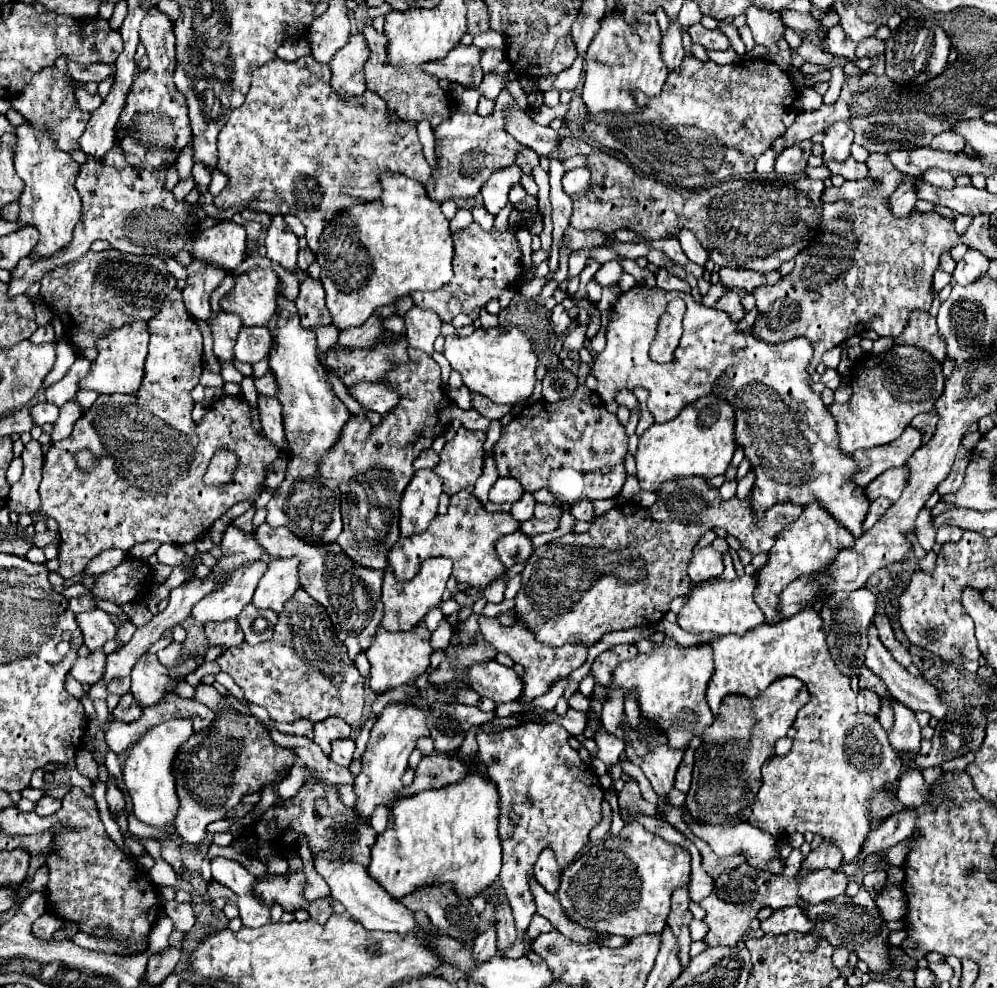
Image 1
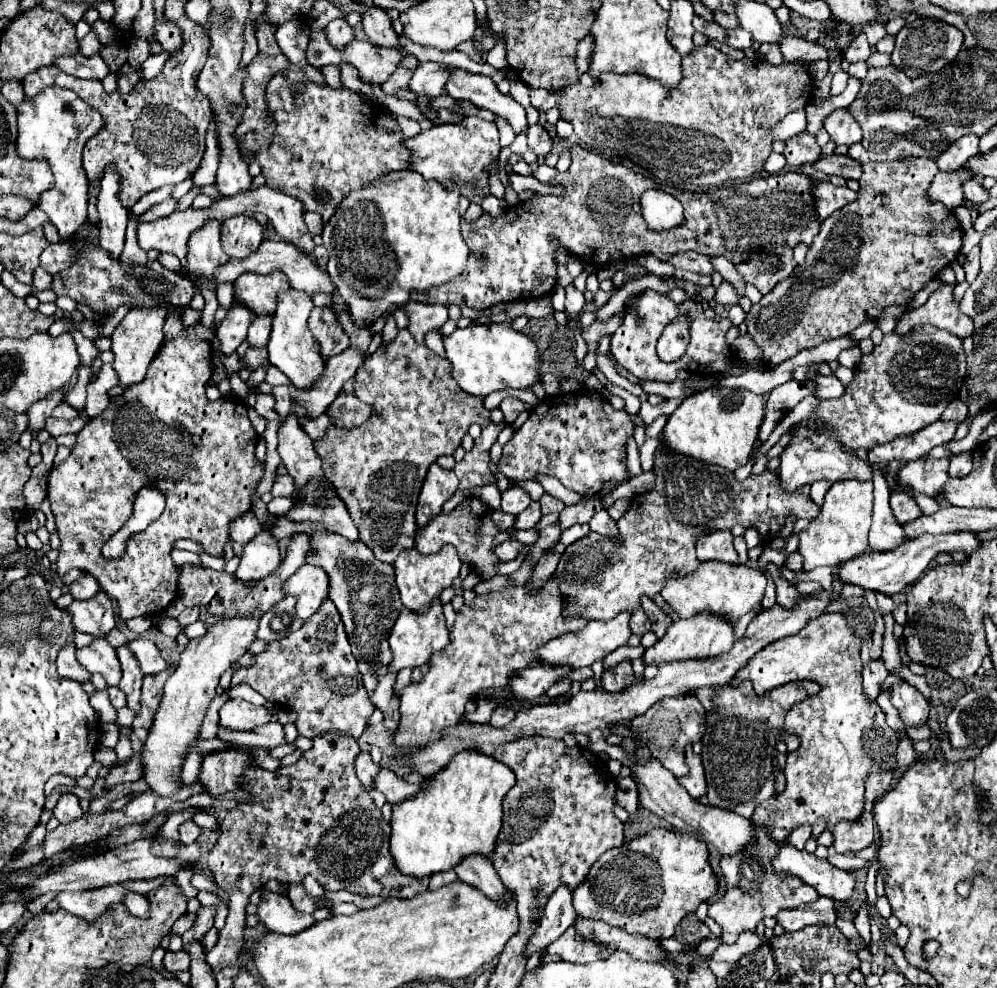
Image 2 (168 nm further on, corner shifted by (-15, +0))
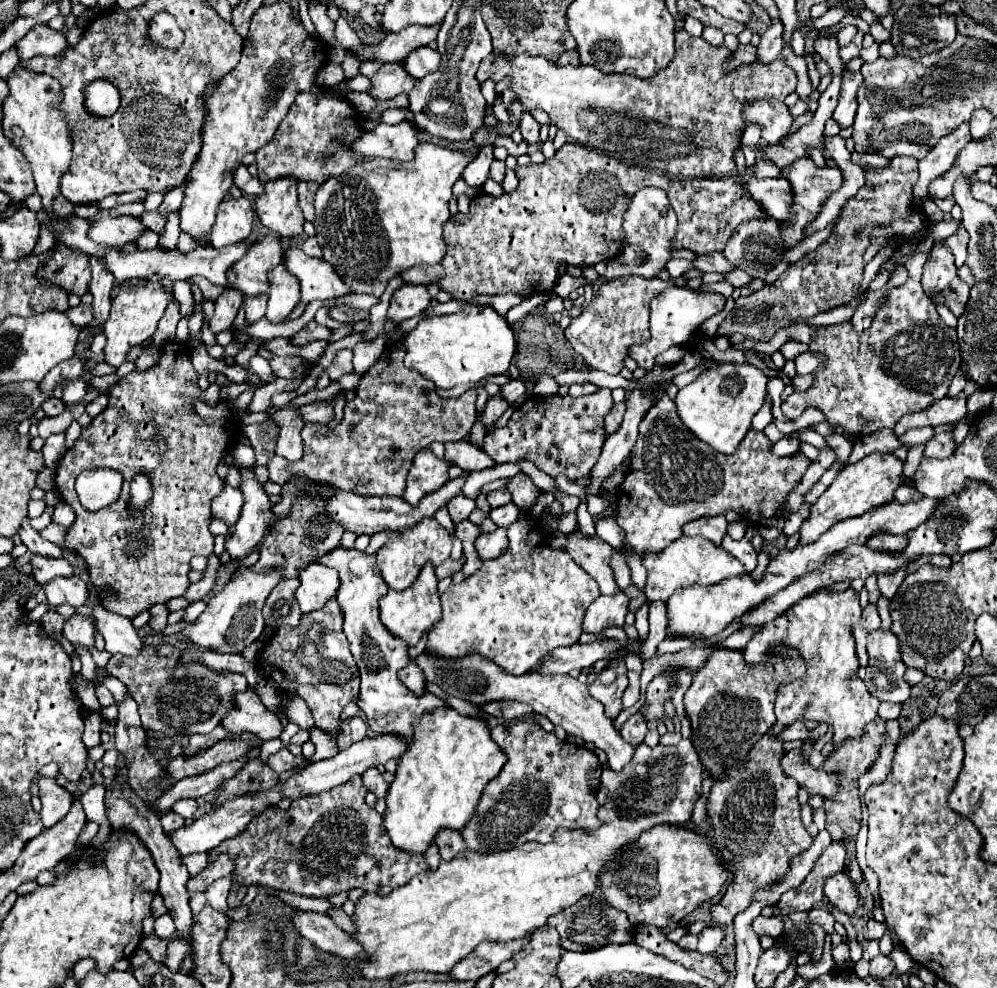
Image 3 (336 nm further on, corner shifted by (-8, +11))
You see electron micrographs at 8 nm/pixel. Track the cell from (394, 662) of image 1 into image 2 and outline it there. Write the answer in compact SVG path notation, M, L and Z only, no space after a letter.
M433 600L435 604L429 608L427 614L415 614L407 608L399 612L399 618L391 630L389 636L389 646L393 652L393 662L389 664L391 672L399 672L401 668L417 668L421 664L427 664L431 660L431 654L435 650L443 650L449 642L449 632L445 626L445 616L443 616L443 606L439 600Z

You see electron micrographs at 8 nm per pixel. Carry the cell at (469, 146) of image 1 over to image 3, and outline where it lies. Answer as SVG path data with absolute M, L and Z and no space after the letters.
M400 121L396 125L380 123L372 131L364 131L360 139L352 143L356 157L386 157L392 161L412 161L414 147L420 143L414 123Z

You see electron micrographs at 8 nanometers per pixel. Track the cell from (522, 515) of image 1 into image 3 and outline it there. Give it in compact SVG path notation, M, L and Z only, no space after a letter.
M506 503L504 507L496 507L490 511L490 519L498 525L498 527L508 527L510 523L514 523L520 517L520 509L514 503Z

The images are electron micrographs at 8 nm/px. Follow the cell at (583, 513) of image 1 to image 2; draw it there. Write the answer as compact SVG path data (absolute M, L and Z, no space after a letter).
M607 510L597 512L597 514L591 518L589 526L591 526L591 530L597 532L597 534L603 534L603 536L617 536L617 526L615 526L615 522L609 518Z

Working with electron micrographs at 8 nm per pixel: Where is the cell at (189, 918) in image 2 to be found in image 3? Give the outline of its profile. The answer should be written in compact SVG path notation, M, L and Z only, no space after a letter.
M168 913L162 915L162 917L158 917L158 919L154 921L154 933L156 933L158 937L166 937L166 939L172 939L172 937L174 937L176 927L174 927L172 917L170 917Z

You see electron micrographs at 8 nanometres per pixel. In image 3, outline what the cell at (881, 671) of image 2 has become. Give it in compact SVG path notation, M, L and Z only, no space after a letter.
M868 603L864 607L864 611L862 611L862 619L852 627L852 633L854 633L854 639L856 639L856 655L858 655L858 661L860 661L862 667L866 667L866 663L868 663L868 655L866 655L866 635L872 629L880 629L880 617L878 617L876 605Z

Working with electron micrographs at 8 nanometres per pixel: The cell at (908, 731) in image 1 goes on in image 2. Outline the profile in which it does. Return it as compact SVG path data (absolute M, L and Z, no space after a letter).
M895 684L891 692L891 702L899 710L905 726L923 726L929 718L929 702L911 684Z

